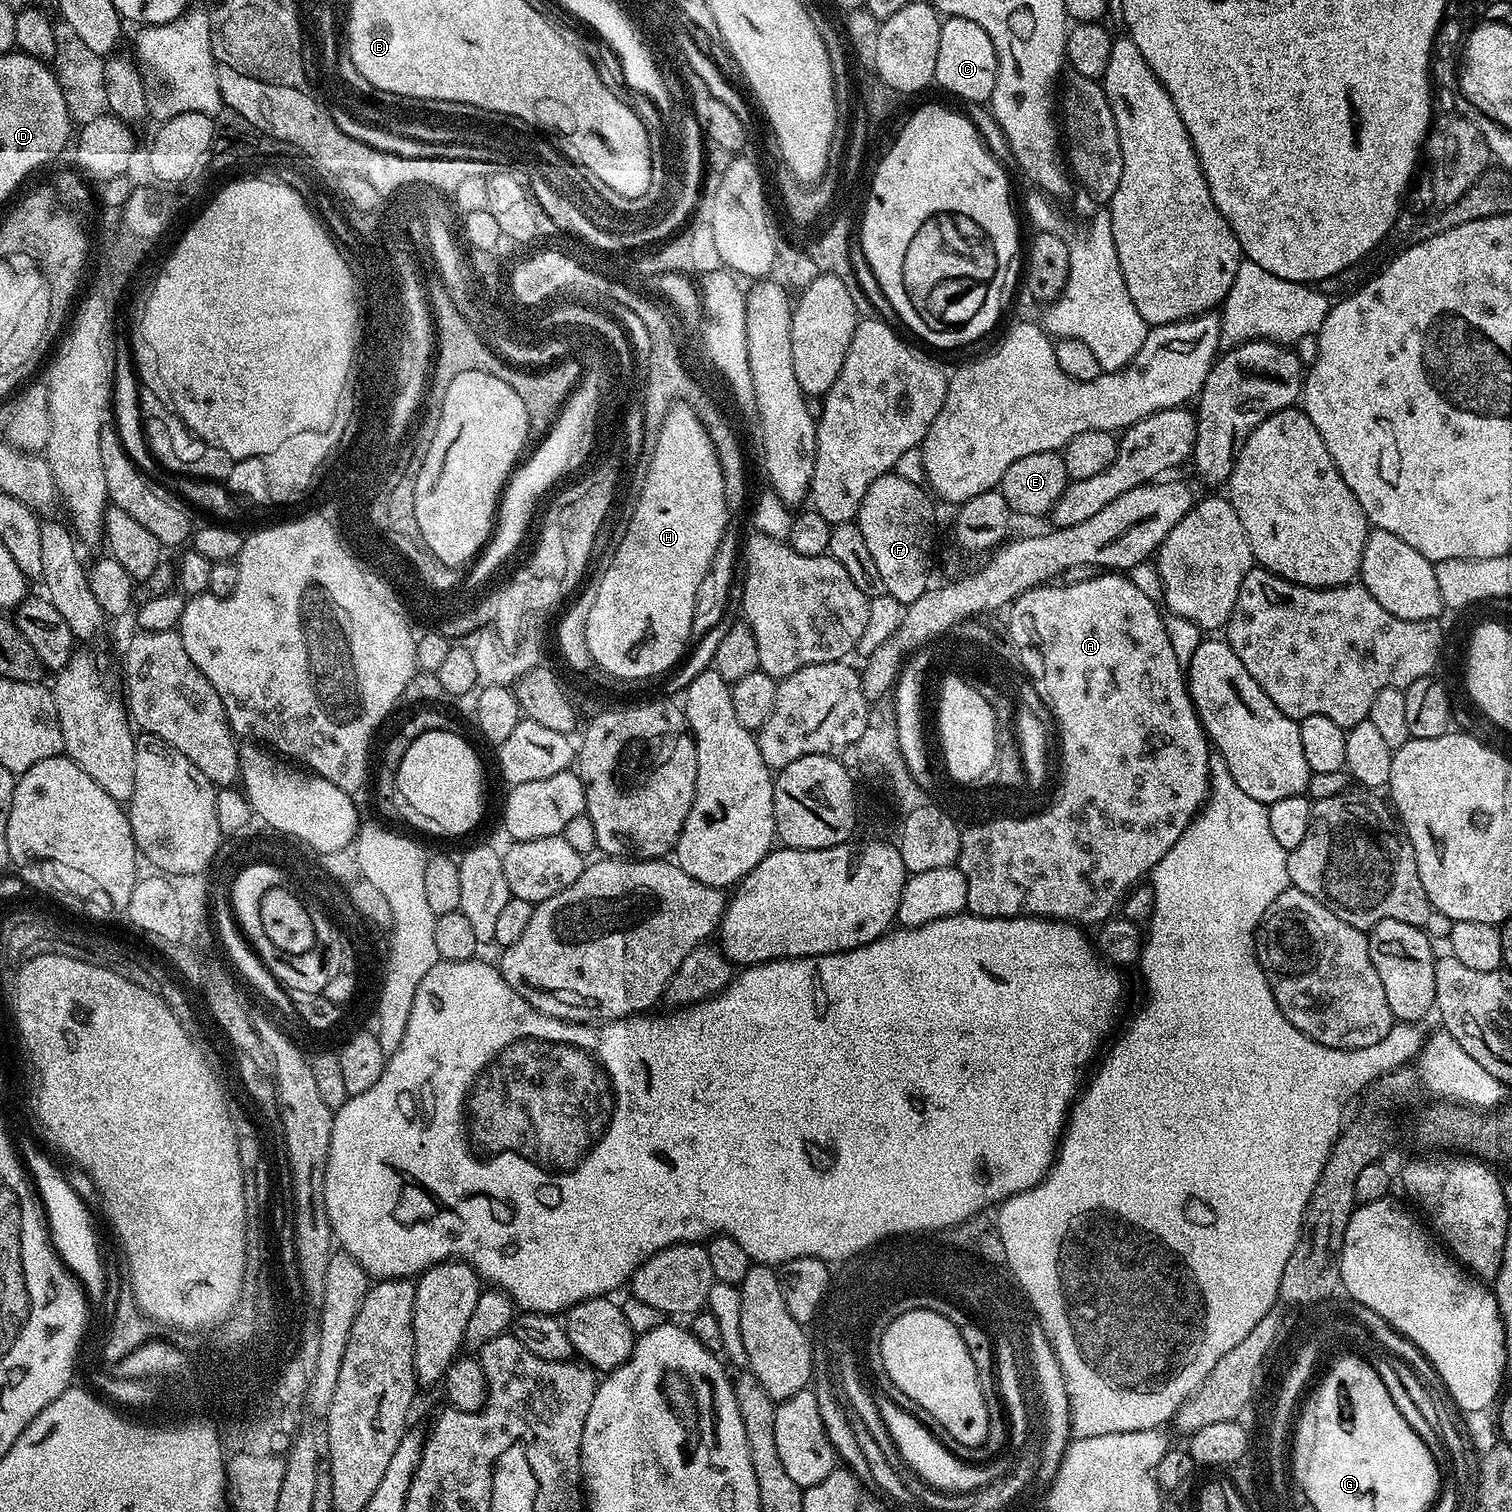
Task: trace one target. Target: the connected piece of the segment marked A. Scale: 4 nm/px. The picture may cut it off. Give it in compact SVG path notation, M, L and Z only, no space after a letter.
M1104 570L1099 574L1100 576L1092 576L1089 580L1076 580L1073 584L1057 583L1056 596L1054 596L1054 586L1046 586L1046 594L1050 594L1050 604L1052 602L1060 602L1060 608L1056 606L1056 610L1060 610L1060 614L1056 612L1050 614L1048 618L1044 616L1036 616L1032 614L1032 620L1028 622L1030 630L1036 630L1032 626L1038 626L1040 624L1040 630L1044 632L1044 652L1046 652L1046 666L1048 668L1048 680L1054 682L1048 686L1048 690L1038 690L1034 693L1035 699L1044 704L1048 704L1048 708L1052 711L1052 716L1056 719L1056 728L1060 731L1060 756L1064 759L1064 785L1060 788L1060 797L1053 802L1049 807L1043 809L1042 815L1039 820L1028 819L1023 823L998 823L992 824L991 827L980 826L972 830L970 828L964 828L960 833L960 858L958 861L958 867L960 873L966 878L966 902L968 903L967 911L973 916L997 916L998 918L1014 918L1015 916L1041 916L1044 920L1062 920L1065 922L1071 922L1077 926L1093 926L1099 925L1101 922L1109 919L1113 915L1112 912L1121 907L1122 901L1133 888L1137 887L1141 883L1140 880L1151 873L1154 866L1158 866L1158 862L1162 862L1162 858L1166 858L1166 854L1174 846L1174 842L1178 842L1178 838L1182 838L1182 834L1188 829L1189 824L1192 823L1194 817L1199 813L1200 809L1204 807L1208 794L1210 791L1210 742L1204 735L1204 725L1200 723L1199 716L1196 715L1196 707L1192 704L1192 697L1188 695L1188 685L1186 683L1186 674L1182 669L1182 665L1178 662L1178 658L1174 654L1174 646L1170 646L1170 638L1166 634L1166 626L1164 625L1165 617L1160 616L1161 609L1158 607L1157 601L1152 600L1146 594L1142 594L1142 590L1138 590L1138 586L1134 586L1131 575L1121 574L1116 570Z

